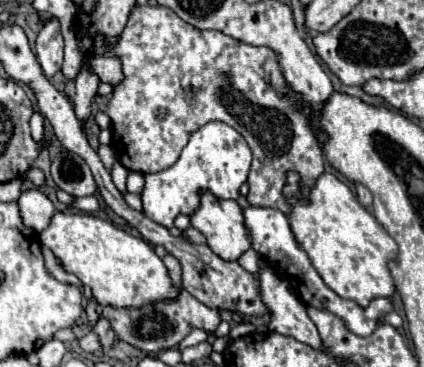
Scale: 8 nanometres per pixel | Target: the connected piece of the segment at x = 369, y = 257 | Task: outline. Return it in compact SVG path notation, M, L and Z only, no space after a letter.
M288 174L284 194L294 208L288 216L290 226L326 286L334 290L340 298L348 298L362 308L376 300L376 296L388 296L388 300L392 300L396 286L392 282L388 264L396 260L398 246L382 228L382 224L358 202L350 188L332 174L322 174L316 180L308 204L296 202L294 194L300 188L298 184L298 176Z

